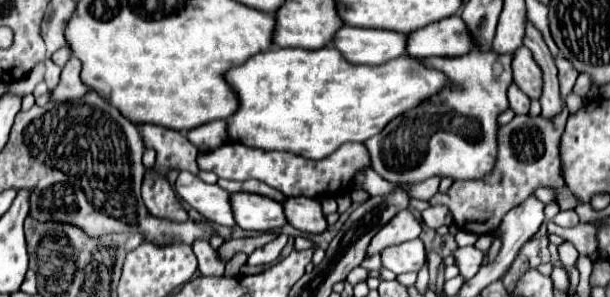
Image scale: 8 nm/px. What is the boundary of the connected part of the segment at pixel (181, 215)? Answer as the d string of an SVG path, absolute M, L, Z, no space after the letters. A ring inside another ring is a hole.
M153 173L153 177L145 177L141 193L143 193L143 201L153 217L169 219L169 221L177 221L177 223L183 223L189 219L187 211L179 203L179 199L167 179L163 179L155 173Z

